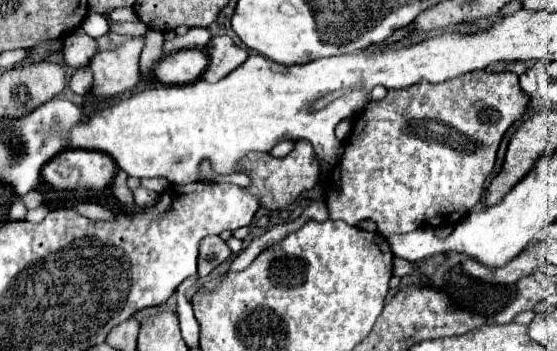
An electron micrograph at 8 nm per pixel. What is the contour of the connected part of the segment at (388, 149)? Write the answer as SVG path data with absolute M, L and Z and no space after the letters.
M476 70L476 72L468 72L462 74L458 78L450 78L444 80L440 84L430 84L430 82L416 82L414 86L408 88L400 88L400 90L390 90L388 96L382 102L374 102L370 104L352 124L352 134L346 140L344 146L344 156L338 164L338 168L331 176L331 187L334 184L333 192L326 192L326 204L330 210L330 218L332 220L342 220L350 226L356 226L362 220L374 220L378 224L378 232L388 238L392 234L406 234L406 232L414 232L416 228L438 228L438 226L454 226L458 224L464 214L470 212L470 208L480 200L482 190L484 190L484 180L486 176L492 172L494 162L496 162L496 150L500 146L502 136L506 134L506 130L522 118L522 114L528 108L528 94L520 88L518 84L518 76L514 72L500 72L500 74L486 74L484 70Z

